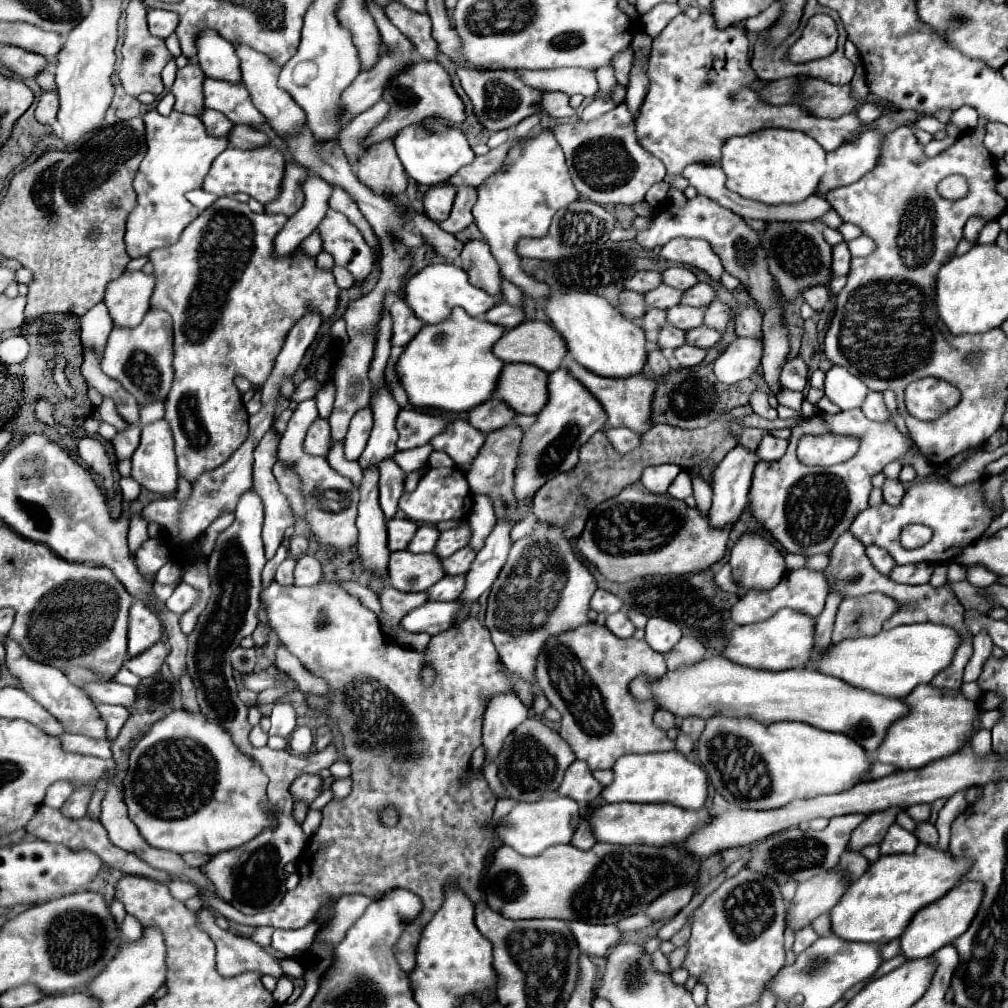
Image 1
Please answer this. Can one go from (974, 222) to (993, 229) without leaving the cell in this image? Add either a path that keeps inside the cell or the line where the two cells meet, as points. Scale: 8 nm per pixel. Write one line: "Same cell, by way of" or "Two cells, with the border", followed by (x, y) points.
Two cells, with the border (976, 243), (977, 238), (981, 233), (981, 230), (988, 224), (988, 221)

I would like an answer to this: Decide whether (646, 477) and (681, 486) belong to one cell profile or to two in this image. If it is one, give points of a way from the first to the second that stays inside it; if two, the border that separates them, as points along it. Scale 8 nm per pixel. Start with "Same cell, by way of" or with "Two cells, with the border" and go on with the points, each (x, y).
Two cells, with the border (666, 494), (667, 490), (669, 489), (669, 486), (671, 485), (671, 482), (675, 480), (677, 474), (679, 474), (679, 472), (682, 469)

